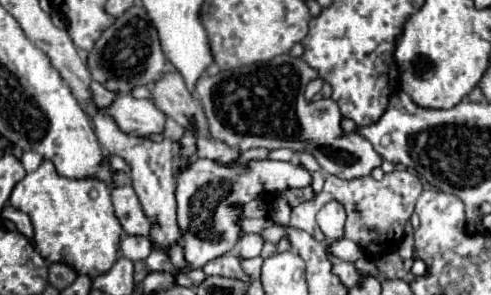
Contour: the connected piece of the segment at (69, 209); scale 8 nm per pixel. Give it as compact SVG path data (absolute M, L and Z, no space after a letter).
M43 161L39 165L39 169L35 169L33 173L27 173L13 189L11 197L9 197L11 205L15 209L21 209L23 213L27 213L31 217L33 223L33 231L35 231L35 247L39 251L39 255L45 261L57 263L57 261L65 261L69 263L77 273L81 275L89 275L91 279L97 275L103 275L111 269L111 265L117 261L117 251L119 251L119 239L121 239L121 223L115 217L113 211L113 203L111 203L111 195L109 189L105 187L103 181L95 179L95 177L83 177L83 179L69 179L63 177L55 171L53 163Z

